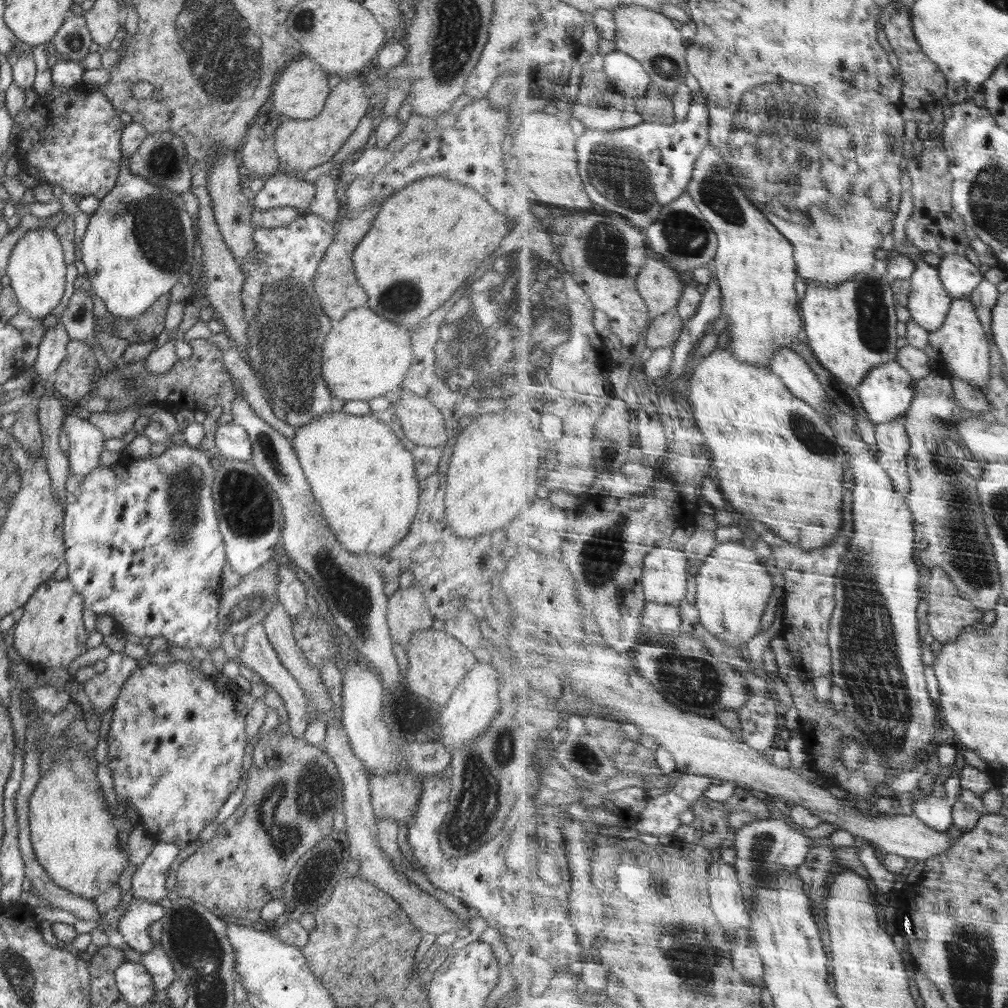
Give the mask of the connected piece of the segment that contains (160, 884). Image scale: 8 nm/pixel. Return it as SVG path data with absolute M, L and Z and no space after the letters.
M158 841L132 875L133 898L166 903L172 895L166 888L168 877L164 872L171 869L170 864L176 860L178 854L179 849L176 844Z

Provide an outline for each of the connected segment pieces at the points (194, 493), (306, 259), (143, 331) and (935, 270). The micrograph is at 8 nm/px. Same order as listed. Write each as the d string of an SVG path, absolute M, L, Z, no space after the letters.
M182 439L176 440L160 456L148 456L138 462L130 462L127 467L120 464L112 467L98 465L86 477L67 474L65 491L65 515L63 520L63 540L65 545L65 562L68 564L67 580L74 585L76 593L82 596L84 609L90 610L97 616L109 615L114 618L117 626L136 636L164 636L172 645L188 648L202 646L207 648L210 654L214 648L222 647L222 637L217 628L217 613L221 596L221 574L224 566L228 564L226 559L226 546L217 521L212 494L214 482L215 462L199 447L190 446Z
M302 213L286 226L255 229L255 250L263 252L265 258L256 261L248 259L241 264L241 271L245 276L241 297L244 320L247 322L247 335L250 339L246 359L260 378L263 388L270 394L269 400L272 405L287 412L287 423L295 427L313 421L321 414L342 411L345 401L336 398L322 378L322 344L326 334L330 332L330 318L324 316L314 288L318 265L321 264L335 233L336 224L314 214Z
M170 293L162 294L158 300L140 316L124 318L114 317L113 334L124 338L132 345L134 342L156 340L165 329L165 314L169 307Z
M915 257L917 269L911 278L913 289L909 309L913 319L929 331L937 331L945 325L955 299L942 280L939 267Z

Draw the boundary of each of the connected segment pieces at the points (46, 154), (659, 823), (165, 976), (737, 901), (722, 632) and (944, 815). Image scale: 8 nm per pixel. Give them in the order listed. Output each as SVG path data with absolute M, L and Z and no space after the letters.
M84 83L74 86L72 90L64 90L62 86L53 84L47 94L42 94L40 101L30 110L20 110L14 118L18 122L17 156L21 161L21 170L33 166L44 183L51 186L58 184L75 197L95 196L96 199L104 199L117 181L125 153L121 144L125 125L119 115L110 104L110 99L100 92L88 90Z
M708 775L682 777L672 791L657 798L650 798L643 816L634 826L642 834L654 836L674 835L683 825L684 810L694 811L696 801L705 796L710 787Z
M154 943L150 952L141 955L141 963L146 967L154 982L154 1000L156 1003L165 1000L167 988L175 981L170 957L159 943Z
M723 859L715 861L708 883L714 910L734 942L734 932L738 928L750 929L751 926L751 912L747 907L738 869Z
M724 542L723 544L719 544L718 548L714 550L714 554L706 560L705 563L700 565L701 570L697 573L697 602L696 608L699 610L701 614L701 623L703 627L705 627L712 635L716 635L717 638L724 641L726 644L739 647L748 644L756 634L758 634L761 630L762 626L762 618L764 618L764 614L766 614L766 610L768 610L768 604L770 604L770 600L772 600L772 596L774 596L774 588L776 588L776 584L774 584L774 578L772 578L772 574L768 572L768 568L766 568L765 563L760 560L762 558L756 550L752 550L752 548L748 548L748 546L744 546L744 544L740 542Z
M917 791L914 794L914 814L921 818L928 826L936 830L947 831L955 824L953 812L956 800L946 797L935 797L920 795Z

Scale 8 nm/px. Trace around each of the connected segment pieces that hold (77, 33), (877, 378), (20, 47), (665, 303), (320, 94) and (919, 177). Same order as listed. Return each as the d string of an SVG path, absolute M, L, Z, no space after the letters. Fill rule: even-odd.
M68 15L59 31L50 39L56 52L78 64L90 52L93 40L83 16Z
M898 360L877 366L876 370L870 373L858 388L863 405L870 413L872 422L880 424L906 417L917 397L916 383L917 380L913 377L913 374L905 366L902 366Z
M20 41L7 55L8 63L12 67L14 84L26 92L34 89L36 66L33 59L33 46Z
M657 255L649 257L637 281L654 319L680 305L687 287L675 267Z
M303 52L294 63L284 69L274 86L274 94L271 92L274 112L282 115L284 119L315 118L324 109L324 104L331 92L328 82L328 74L323 68Z
M922 154L913 157L908 171L912 178L913 215L907 221L905 231L910 245L935 252L943 259L950 255L966 255L970 249L968 224L965 217L954 207L953 188L954 173L951 171L951 160L946 154ZM912 242L912 243L911 243Z

